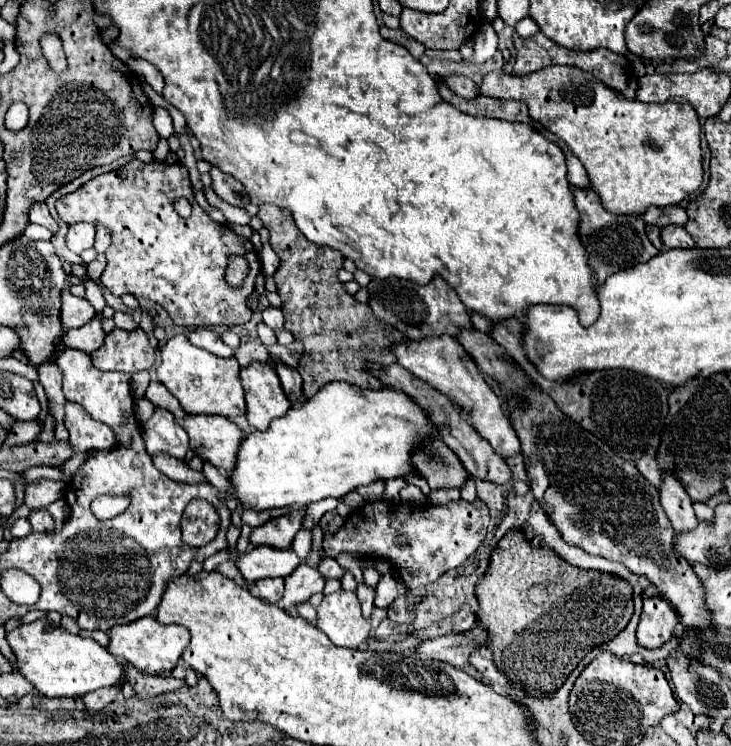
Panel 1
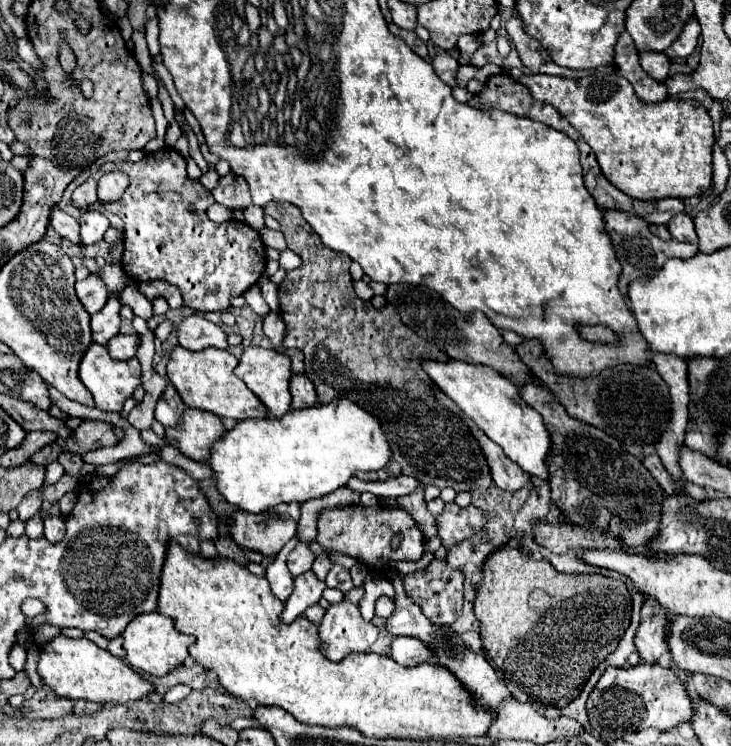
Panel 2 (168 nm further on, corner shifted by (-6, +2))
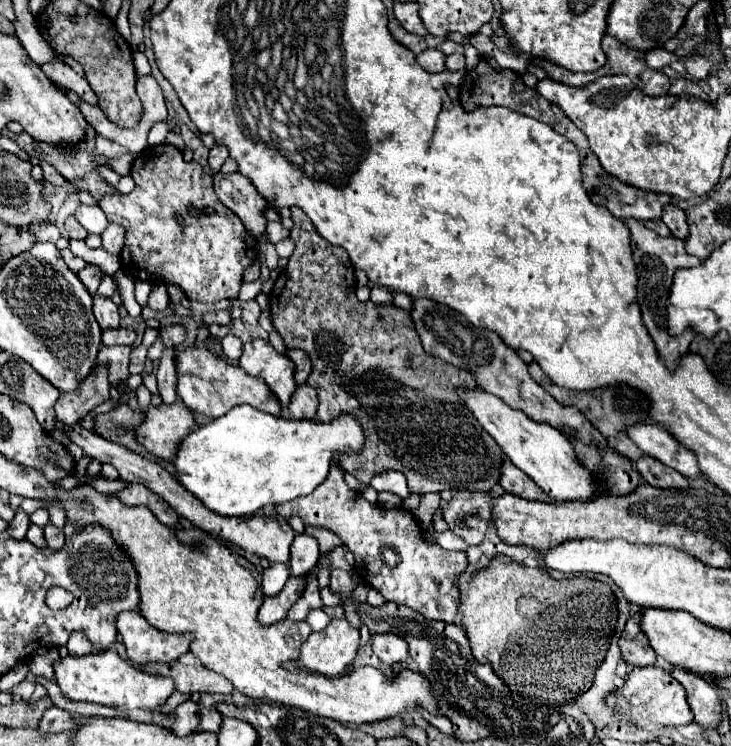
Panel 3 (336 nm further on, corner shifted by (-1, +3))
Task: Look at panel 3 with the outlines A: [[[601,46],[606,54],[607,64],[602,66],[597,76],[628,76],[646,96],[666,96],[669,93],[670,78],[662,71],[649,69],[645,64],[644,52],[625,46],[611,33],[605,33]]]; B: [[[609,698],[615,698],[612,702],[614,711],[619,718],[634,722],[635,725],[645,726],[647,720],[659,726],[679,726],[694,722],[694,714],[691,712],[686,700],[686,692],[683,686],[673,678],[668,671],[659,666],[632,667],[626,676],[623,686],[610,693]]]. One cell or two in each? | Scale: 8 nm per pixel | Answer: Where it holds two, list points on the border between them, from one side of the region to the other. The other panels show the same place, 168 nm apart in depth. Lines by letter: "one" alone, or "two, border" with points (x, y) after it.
A: one
B: one

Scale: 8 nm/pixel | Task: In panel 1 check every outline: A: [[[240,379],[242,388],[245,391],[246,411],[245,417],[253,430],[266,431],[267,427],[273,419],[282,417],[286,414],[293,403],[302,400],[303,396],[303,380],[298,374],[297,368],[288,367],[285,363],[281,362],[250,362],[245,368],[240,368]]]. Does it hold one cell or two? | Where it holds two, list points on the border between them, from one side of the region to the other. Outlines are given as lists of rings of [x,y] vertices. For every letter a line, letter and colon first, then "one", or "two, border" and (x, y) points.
A: two, border (273, 362), (272, 368), (278, 377), (281, 389), (285, 396), (293, 402)

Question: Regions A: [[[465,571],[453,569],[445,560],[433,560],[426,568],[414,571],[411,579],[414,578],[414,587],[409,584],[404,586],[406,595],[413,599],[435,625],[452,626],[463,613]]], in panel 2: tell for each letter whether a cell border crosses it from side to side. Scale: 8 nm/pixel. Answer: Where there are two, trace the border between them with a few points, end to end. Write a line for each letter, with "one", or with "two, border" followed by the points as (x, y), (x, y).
A: one

